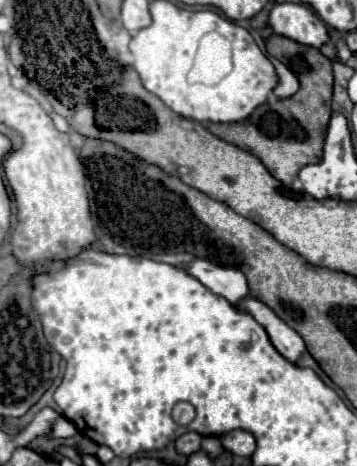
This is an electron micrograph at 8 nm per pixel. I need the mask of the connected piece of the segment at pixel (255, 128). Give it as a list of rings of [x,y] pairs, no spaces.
[[[276,37],[274,57],[294,69],[300,79],[300,91],[292,95],[292,99],[274,99],[274,103],[270,101],[258,107],[246,121],[228,125],[214,123],[212,133],[256,155],[276,179],[282,179],[282,183],[292,183],[304,165],[318,163],[322,159],[324,137],[332,115],[332,61],[326,59],[316,47],[300,45],[286,37]]]

